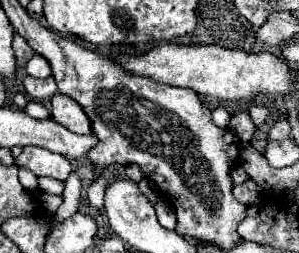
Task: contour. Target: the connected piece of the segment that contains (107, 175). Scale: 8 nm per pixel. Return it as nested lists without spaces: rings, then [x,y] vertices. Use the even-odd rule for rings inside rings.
[[[105,169],[87,189],[87,199],[89,203],[95,207],[95,209],[101,209],[103,207],[103,195],[105,195],[105,189],[111,181],[115,181],[115,171],[113,169]]]

